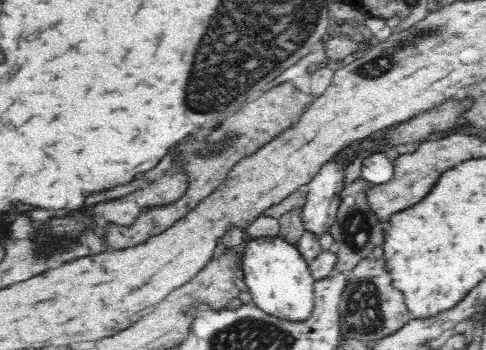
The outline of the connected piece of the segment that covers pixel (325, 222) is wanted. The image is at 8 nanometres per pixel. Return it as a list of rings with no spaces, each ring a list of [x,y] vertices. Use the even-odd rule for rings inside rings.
[[[349,152],[335,155],[316,174],[305,187],[305,205],[299,209],[304,229],[317,240],[329,234],[331,226],[335,224],[338,208],[341,203],[340,195],[345,186],[344,171],[347,166],[340,164],[340,158]]]

